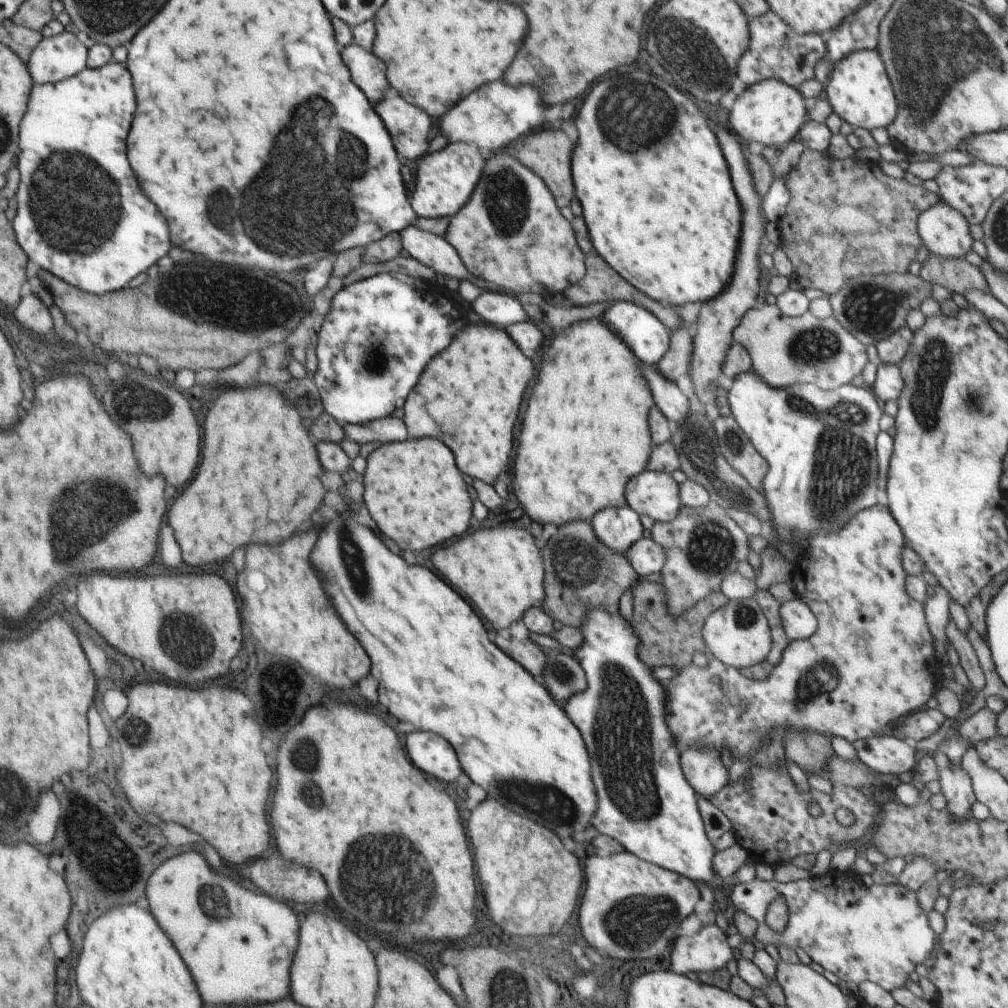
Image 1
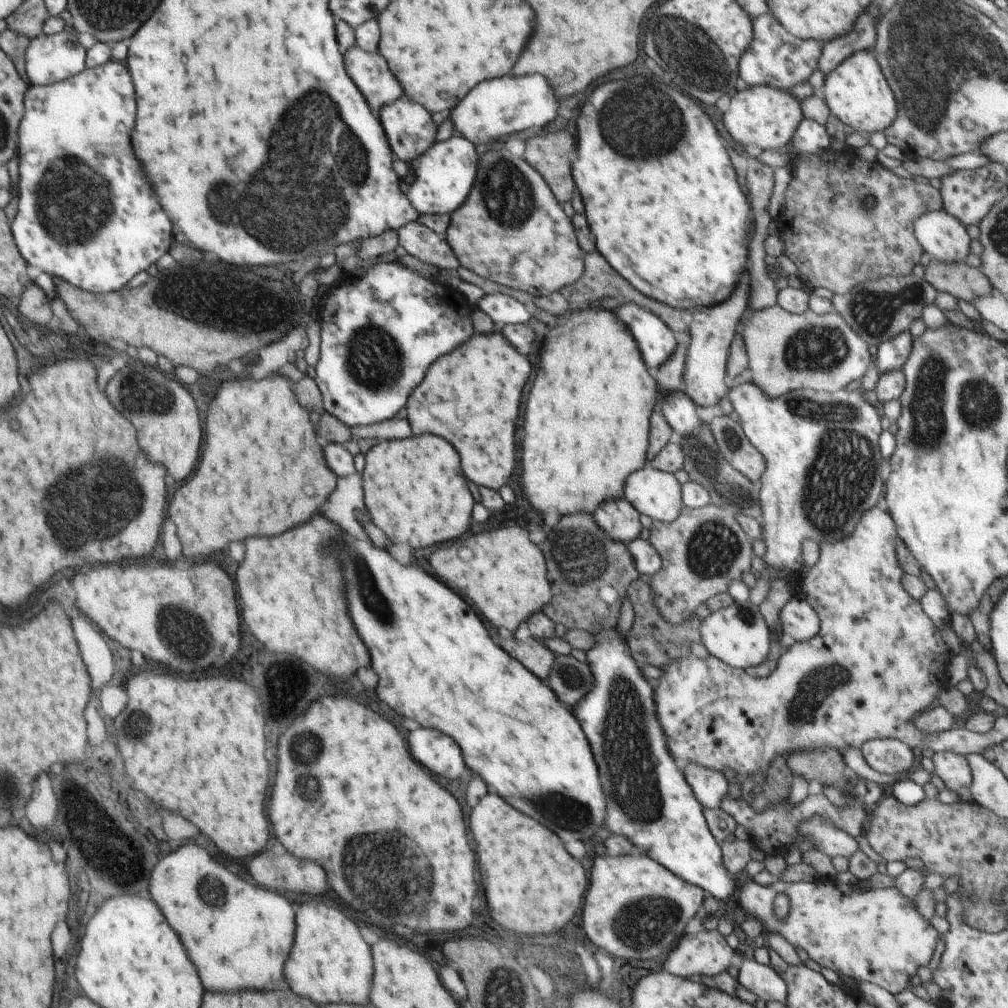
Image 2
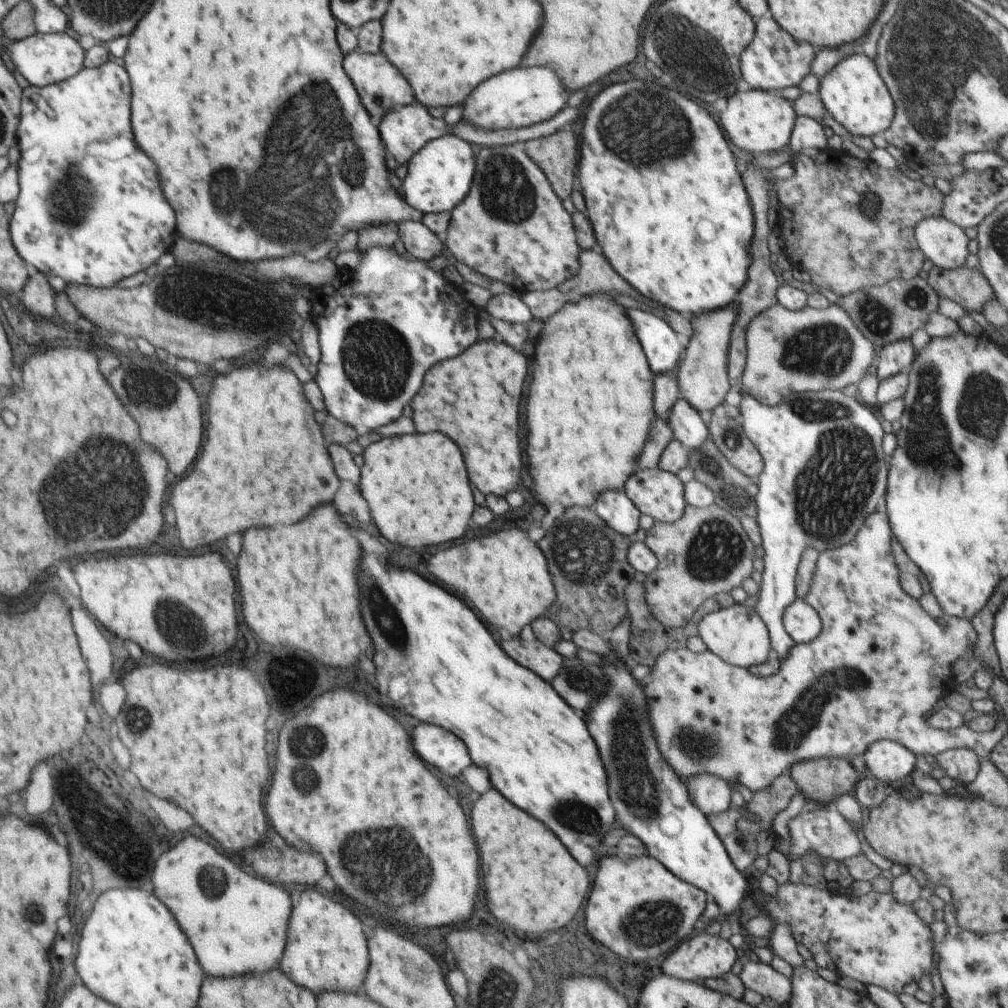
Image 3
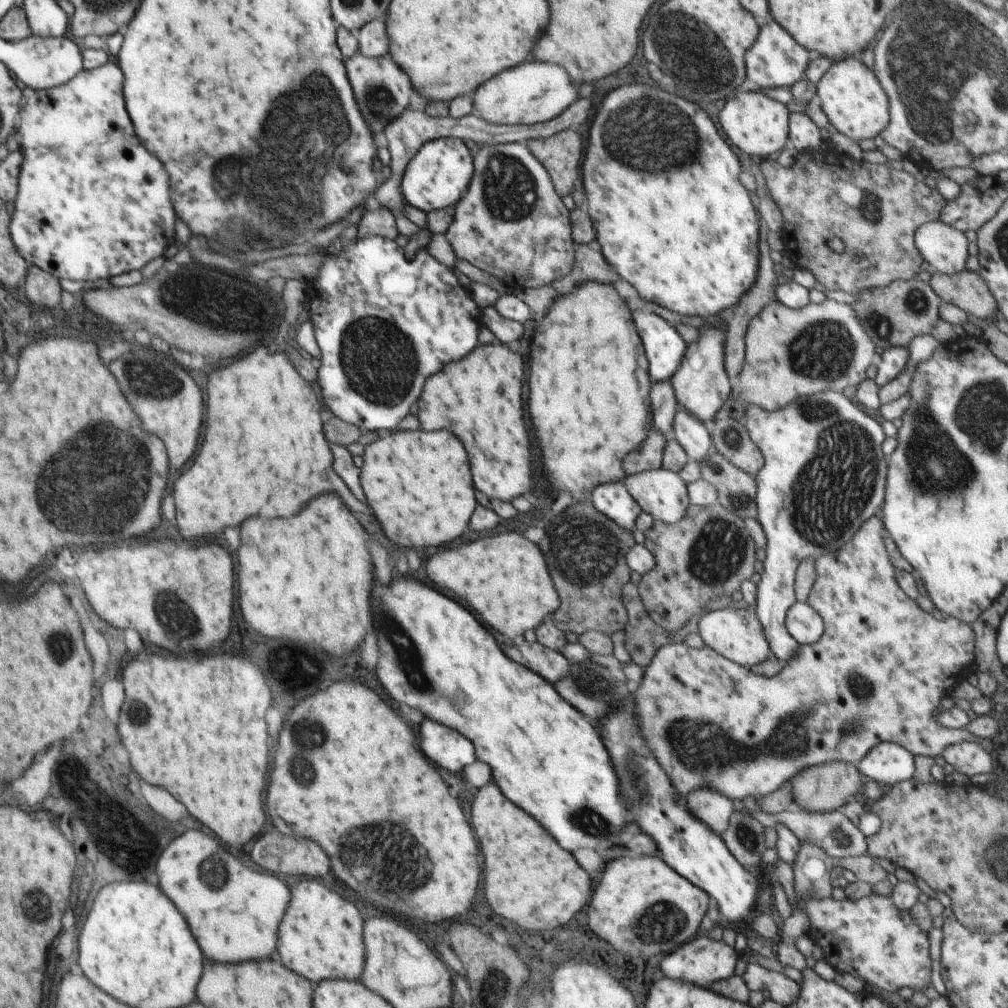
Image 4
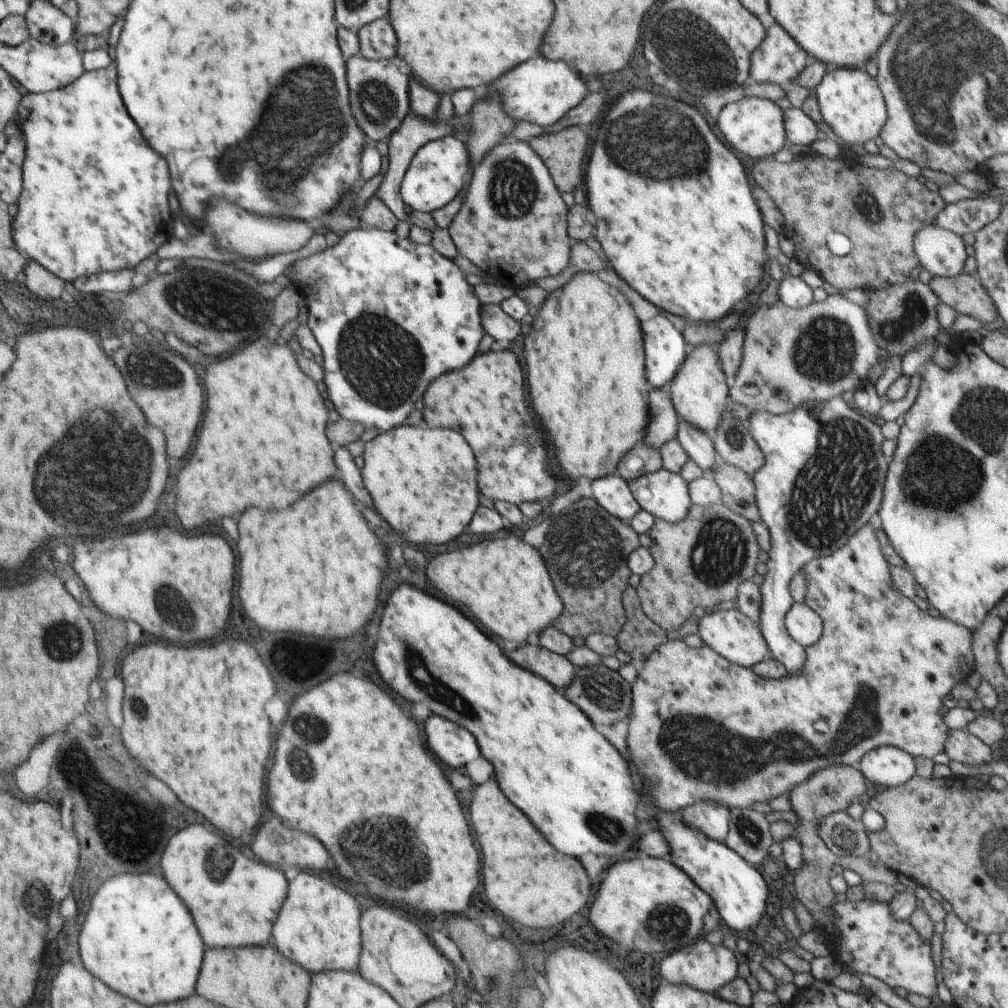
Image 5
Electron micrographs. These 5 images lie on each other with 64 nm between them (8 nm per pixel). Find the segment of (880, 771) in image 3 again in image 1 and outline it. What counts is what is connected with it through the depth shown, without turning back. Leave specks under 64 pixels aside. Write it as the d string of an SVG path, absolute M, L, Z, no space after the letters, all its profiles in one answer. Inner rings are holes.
M883 735L854 741L852 746L859 760L879 774L900 776L915 769L916 750L906 740Z

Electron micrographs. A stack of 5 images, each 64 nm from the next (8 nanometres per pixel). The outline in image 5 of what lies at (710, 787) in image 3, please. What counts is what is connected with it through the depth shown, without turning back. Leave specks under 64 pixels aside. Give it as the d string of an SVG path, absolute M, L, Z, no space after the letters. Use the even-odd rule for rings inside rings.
M710 800L694 802L682 810L681 819L686 826L698 830L706 838L725 844L730 819L730 810L726 806Z

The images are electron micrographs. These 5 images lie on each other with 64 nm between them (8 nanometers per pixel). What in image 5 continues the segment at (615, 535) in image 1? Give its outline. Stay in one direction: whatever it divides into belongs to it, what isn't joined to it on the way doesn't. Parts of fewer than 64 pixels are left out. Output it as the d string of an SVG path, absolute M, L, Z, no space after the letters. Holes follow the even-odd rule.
M617 474L604 476L592 482L594 500L612 516L629 523L641 507L632 495L629 483Z

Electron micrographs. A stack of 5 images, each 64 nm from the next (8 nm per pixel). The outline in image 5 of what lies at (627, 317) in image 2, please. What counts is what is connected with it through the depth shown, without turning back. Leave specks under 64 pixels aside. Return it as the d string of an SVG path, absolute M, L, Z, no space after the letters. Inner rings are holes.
M664 316L642 322L646 350L646 380L652 389L668 387L682 368L689 351L686 340Z

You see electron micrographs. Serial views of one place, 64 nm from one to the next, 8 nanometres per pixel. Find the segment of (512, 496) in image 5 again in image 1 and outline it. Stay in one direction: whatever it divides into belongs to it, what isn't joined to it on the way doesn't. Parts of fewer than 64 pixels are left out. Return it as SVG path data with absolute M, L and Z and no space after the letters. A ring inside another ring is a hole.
M467 321L465 329L456 334L453 340L446 350L442 350L442 354L434 356L428 362L426 370L422 372L422 378L414 385L404 403L403 421L410 439L424 436L442 438L442 442L446 442L446 446L450 446L450 450L454 452L456 464L464 474L480 478L493 486L494 480L508 466L514 440L512 426L518 420L524 390L534 378L534 366L530 358L526 358L518 350L518 346L505 329L484 321L478 321L476 324Z

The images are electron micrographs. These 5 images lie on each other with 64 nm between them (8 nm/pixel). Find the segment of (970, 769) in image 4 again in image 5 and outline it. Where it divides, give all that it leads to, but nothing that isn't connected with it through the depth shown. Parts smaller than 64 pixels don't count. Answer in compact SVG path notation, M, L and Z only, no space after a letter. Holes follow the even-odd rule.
M950 728L949 736L945 740L944 753L951 762L956 760L968 766L980 766L994 761L992 748L969 734L966 729Z

